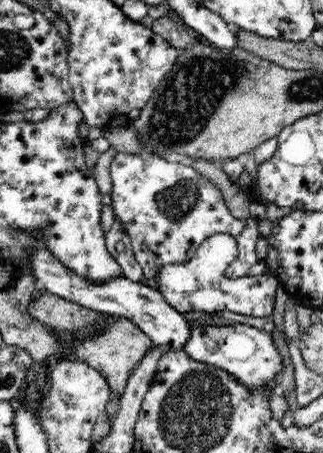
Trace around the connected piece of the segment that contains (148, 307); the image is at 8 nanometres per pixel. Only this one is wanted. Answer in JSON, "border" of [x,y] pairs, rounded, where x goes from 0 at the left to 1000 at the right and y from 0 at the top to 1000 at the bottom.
{"border":[[[111,545],[93,554],[93,565],[90,581],[96,581],[102,603],[108,603],[121,638],[136,636],[155,649],[241,669],[254,678],[325,693],[337,702],[384,700],[399,704],[449,740],[458,740],[474,764],[502,762],[517,773],[545,773],[570,770],[570,762],[582,757],[582,748],[594,740],[588,706],[551,691],[483,636],[384,611],[359,611],[359,616],[341,616],[322,625],[276,620],[186,581],[161,565],[161,556],[136,545]]]}

